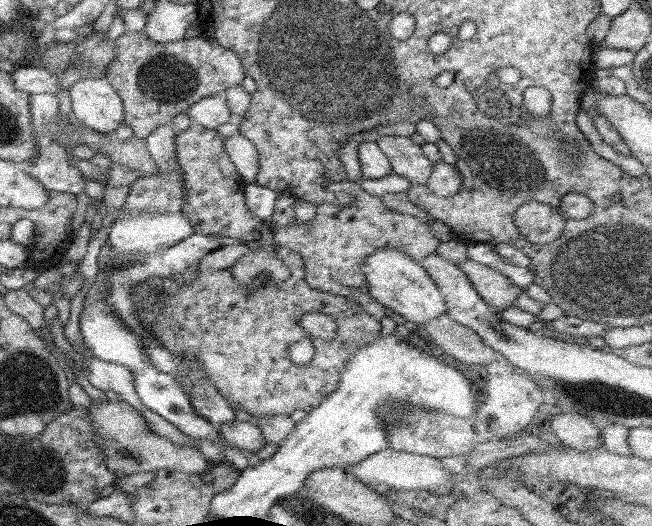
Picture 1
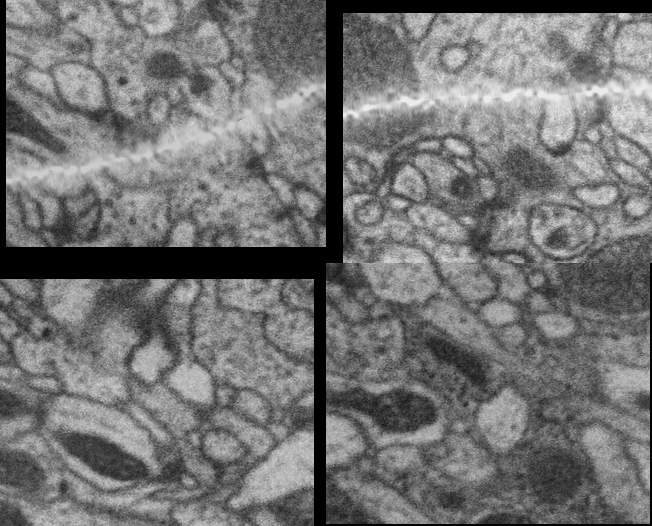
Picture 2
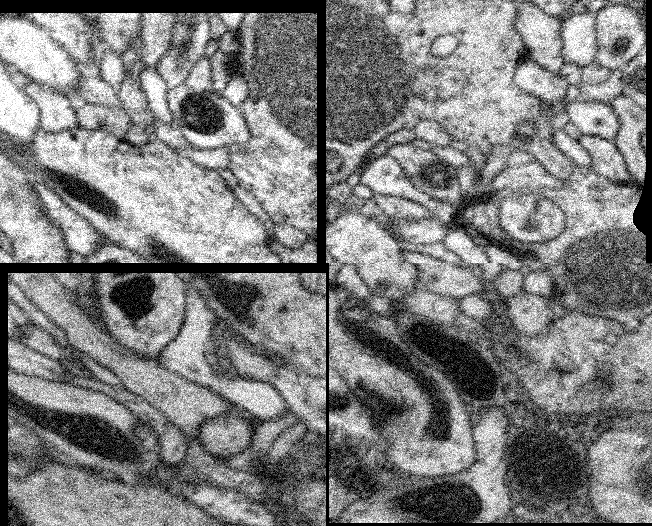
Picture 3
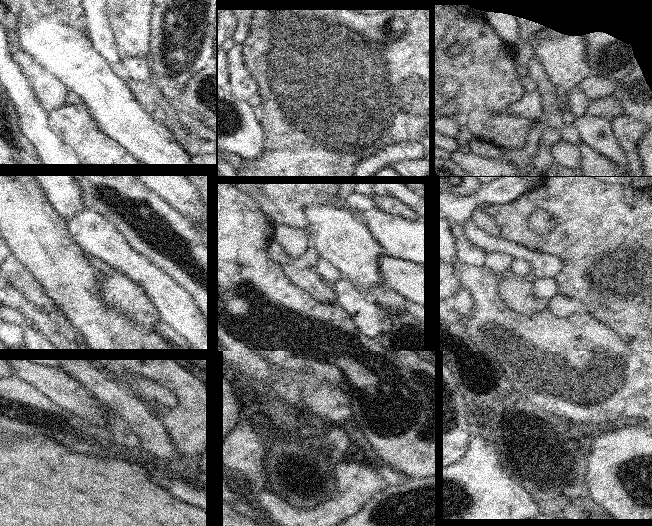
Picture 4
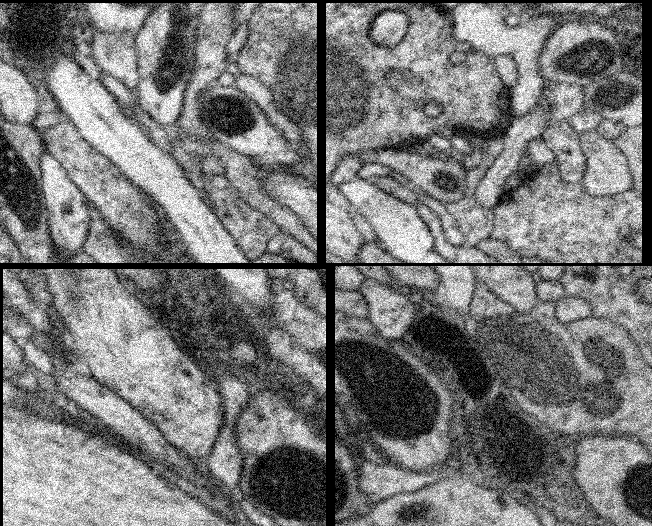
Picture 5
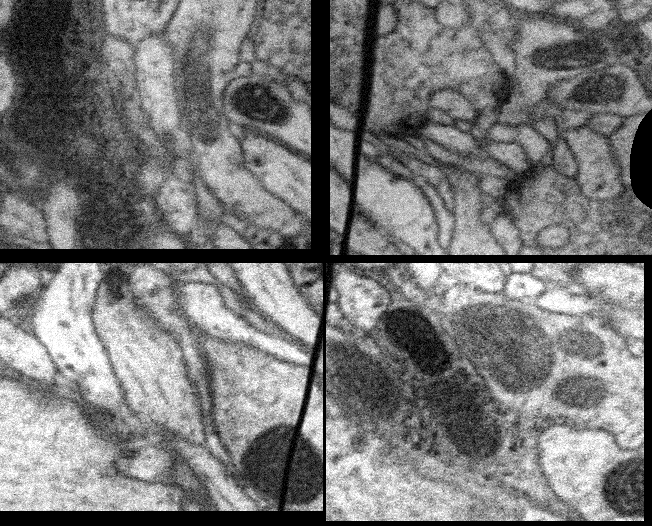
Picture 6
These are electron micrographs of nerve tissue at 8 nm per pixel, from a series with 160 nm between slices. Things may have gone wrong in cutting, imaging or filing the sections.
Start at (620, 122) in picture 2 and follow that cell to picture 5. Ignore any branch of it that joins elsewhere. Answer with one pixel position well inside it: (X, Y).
(608, 173)

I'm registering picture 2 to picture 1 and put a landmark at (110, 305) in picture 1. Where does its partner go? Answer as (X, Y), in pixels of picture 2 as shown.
(104, 320)

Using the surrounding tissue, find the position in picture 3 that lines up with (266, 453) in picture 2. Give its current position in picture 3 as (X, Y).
(279, 447)

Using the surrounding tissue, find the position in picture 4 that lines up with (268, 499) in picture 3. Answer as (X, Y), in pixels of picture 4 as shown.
(266, 489)

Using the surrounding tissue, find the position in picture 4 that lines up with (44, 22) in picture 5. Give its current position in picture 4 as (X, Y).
(52, 8)

